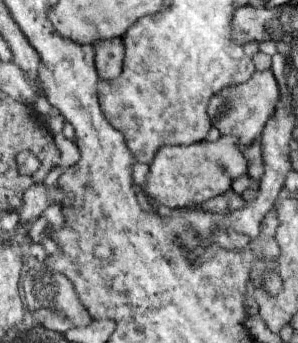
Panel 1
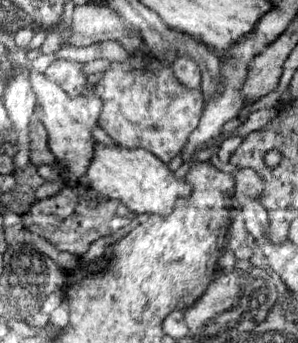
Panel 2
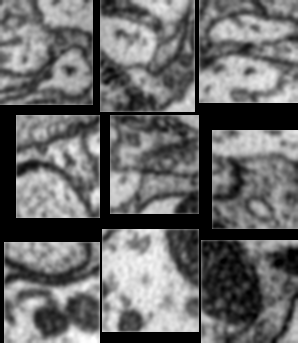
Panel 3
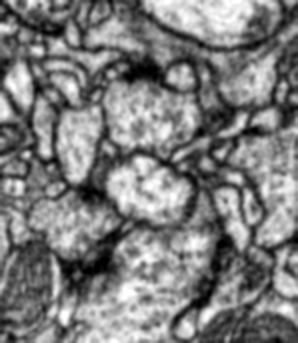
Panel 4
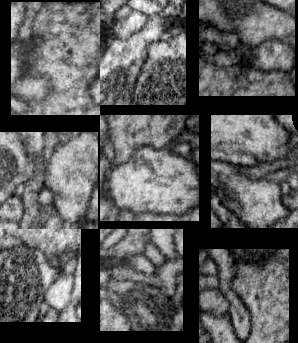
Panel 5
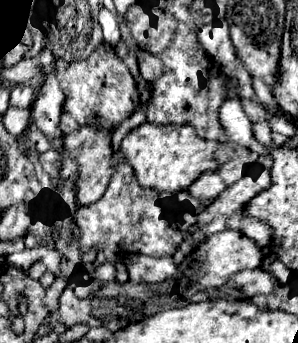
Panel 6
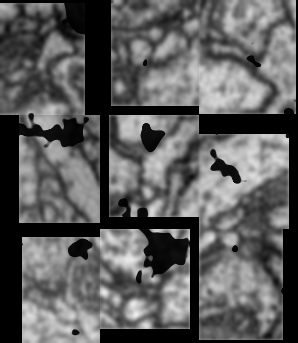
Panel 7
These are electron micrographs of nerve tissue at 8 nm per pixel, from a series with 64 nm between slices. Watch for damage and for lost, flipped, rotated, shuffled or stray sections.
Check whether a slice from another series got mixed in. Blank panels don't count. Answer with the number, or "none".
3

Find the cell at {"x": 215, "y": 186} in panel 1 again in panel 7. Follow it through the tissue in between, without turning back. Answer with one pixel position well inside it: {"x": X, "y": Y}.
{"x": 217, "y": 91}

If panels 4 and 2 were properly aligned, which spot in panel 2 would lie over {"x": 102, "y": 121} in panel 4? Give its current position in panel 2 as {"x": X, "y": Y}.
{"x": 104, "y": 116}

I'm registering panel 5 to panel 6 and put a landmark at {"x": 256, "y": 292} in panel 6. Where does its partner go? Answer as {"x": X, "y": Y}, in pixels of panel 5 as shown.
{"x": 295, "y": 191}

